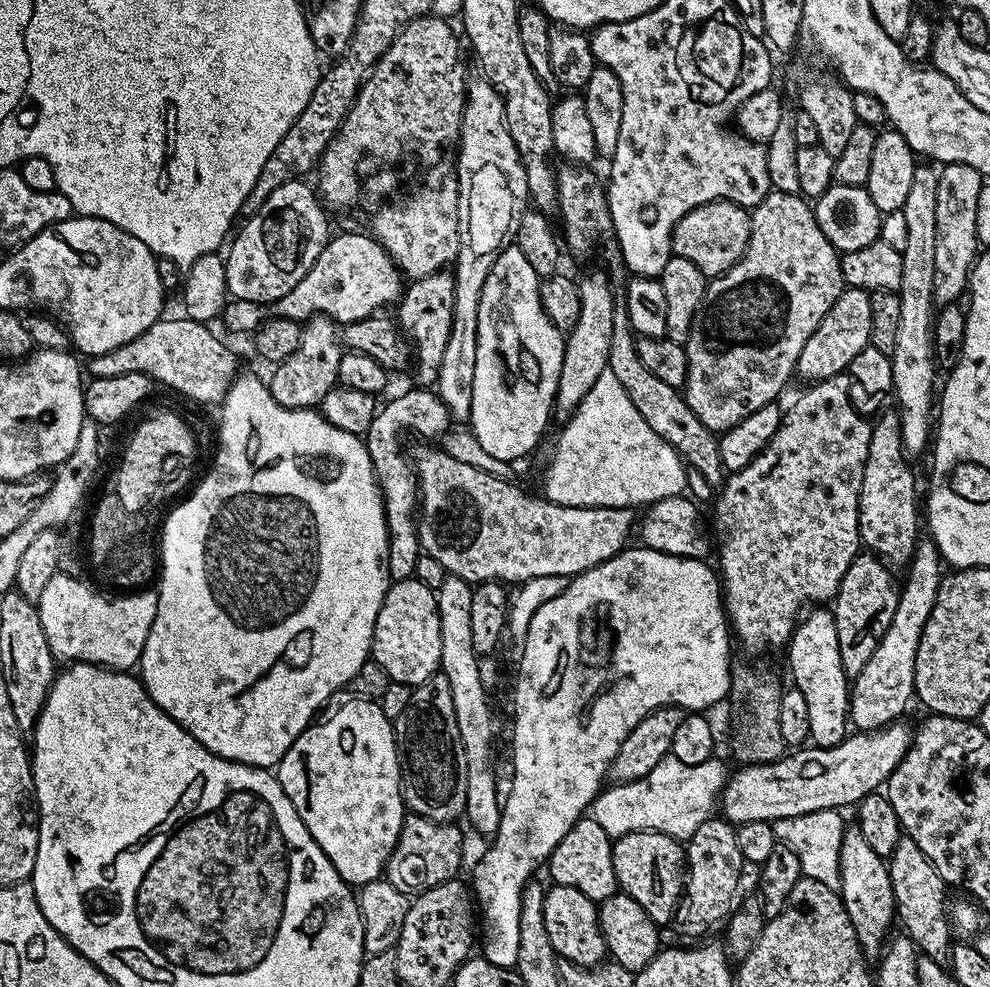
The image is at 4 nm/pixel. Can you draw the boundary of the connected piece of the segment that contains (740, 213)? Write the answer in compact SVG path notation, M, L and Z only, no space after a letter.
M729 200L706 202L690 210L674 226L672 254L686 258L686 262L694 262L694 266L698 266L706 278L720 276L744 257L751 229L749 209Z

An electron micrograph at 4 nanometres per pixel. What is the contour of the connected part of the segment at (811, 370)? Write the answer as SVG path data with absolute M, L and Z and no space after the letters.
M845 287L844 292L836 299L834 306L818 322L814 334L802 346L802 354L796 363L795 375L801 376L804 382L825 380L831 376L841 375L850 362L863 348L869 347L870 338L870 295L860 288Z

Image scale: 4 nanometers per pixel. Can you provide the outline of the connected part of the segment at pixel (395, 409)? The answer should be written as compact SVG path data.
M412 386L409 392L396 396L388 405L377 411L370 430L363 437L366 450L370 454L376 481L380 483L380 497L384 500L384 517L388 527L388 579L411 580L416 575L416 563L422 554L418 531L418 485L413 465L404 457L400 445L403 432L417 432L420 436L436 438L450 427L450 417L446 406L435 391L424 386Z

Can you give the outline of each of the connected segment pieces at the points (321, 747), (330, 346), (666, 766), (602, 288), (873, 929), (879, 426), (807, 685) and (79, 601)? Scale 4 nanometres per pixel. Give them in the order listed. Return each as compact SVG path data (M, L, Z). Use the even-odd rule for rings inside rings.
M348 698L324 721L313 722L295 740L280 759L274 775L280 781L286 798L298 810L298 818L310 830L314 842L330 858L334 870L349 886L368 884L381 879L390 854L398 842L402 822L406 815L404 793L400 787L400 758L396 753L396 733L393 721L374 700Z
M315 315L302 327L302 342L298 350L286 358L280 364L271 369L272 377L267 377L266 383L274 402L278 402L286 408L311 408L319 409L322 398L330 394L332 388L338 384L338 362L342 355L342 332L336 321L328 319L327 316Z
M669 754L662 762L658 762L658 766L654 766L654 770L650 770L650 774L629 784L613 783L605 787L593 800L590 816L598 822L598 826L602 826L602 830L606 830L608 836L613 838L624 836L627 832L661 832L684 842L694 834L694 830L698 830L698 826L702 826L702 822L706 822L713 815L718 797L724 791L729 775L730 768L727 768L719 758L698 762L698 766L688 766L686 762L678 762L678 758Z
M607 271L590 273L585 280L579 281L579 286L578 322L574 322L572 331L567 333L562 356L562 374L558 374L554 416L555 419L560 419L560 422L567 421L582 402L582 398L586 398L586 394L590 394L594 382L598 382L598 378L602 378L602 374L608 371L610 334L614 334L614 310L618 306L618 300L612 297L611 286L613 287L613 285L610 283Z
M848 826L844 829L844 837L842 838L842 847L841 847L841 856L840 856L840 874L841 874L841 886L839 888L839 894L841 899L844 901L844 909L846 910L846 914L850 918L850 922L854 926L854 930L856 931L856 937L858 938L858 942L860 943L861 949L865 953L868 952L876 952L879 953L881 951L882 945L889 939L890 931L888 932L888 927L891 926L892 920L897 919L896 915L896 899L894 898L894 890L892 889L892 883L890 882L890 874L888 873L888 865L886 863L885 857L879 856L878 854L874 854L874 849L866 842L866 838L863 837L863 834L860 833L860 830L856 826Z
M884 410L872 424L870 450L864 467L860 491L860 543L867 551L877 555L889 565L906 566L911 562L917 540L922 536L922 512L916 509L916 476L912 473L909 457L900 441L900 417L895 411Z
M813 607L797 623L786 645L787 652L788 668L796 679L794 686L802 690L810 713L811 743L817 748L841 744L850 732L850 678L842 666L842 654L838 654L836 620L827 607Z
M58 574L46 582L46 590L42 590L42 598L38 602L42 630L46 630L46 642L50 642L50 650L57 661L96 664L100 668L113 670L132 670L140 663L140 655L146 646L146 638L150 634L150 626L158 610L156 592L136 592L133 596L107 596L87 584L87 579Z

